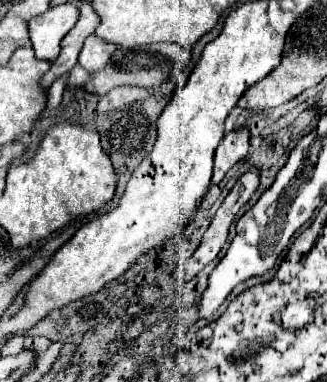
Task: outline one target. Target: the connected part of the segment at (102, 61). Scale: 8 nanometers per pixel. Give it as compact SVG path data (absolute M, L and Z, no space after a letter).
M90 35L84 41L84 47L80 51L80 65L88 73L96 73L96 71L100 71L100 67L104 67L110 61L114 51L116 51L116 45L106 43L106 41L98 39L96 35Z

